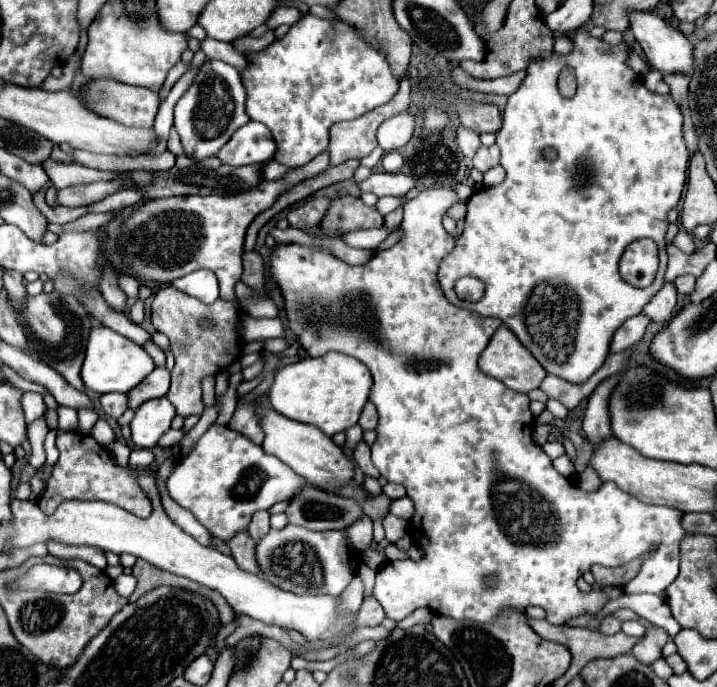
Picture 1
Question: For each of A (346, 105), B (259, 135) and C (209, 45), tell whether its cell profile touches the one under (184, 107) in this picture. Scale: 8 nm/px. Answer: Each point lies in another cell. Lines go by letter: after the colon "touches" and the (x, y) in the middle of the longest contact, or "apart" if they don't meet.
A: touches (245, 96)
B: touches (232, 136)
C: touches (227, 62)

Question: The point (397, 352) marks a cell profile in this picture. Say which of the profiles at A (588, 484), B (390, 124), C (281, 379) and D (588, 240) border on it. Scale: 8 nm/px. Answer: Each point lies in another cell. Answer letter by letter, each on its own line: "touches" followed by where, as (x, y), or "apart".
A: touches (587, 491)
B: apart
C: touches (352, 357)
D: touches (451, 301)

